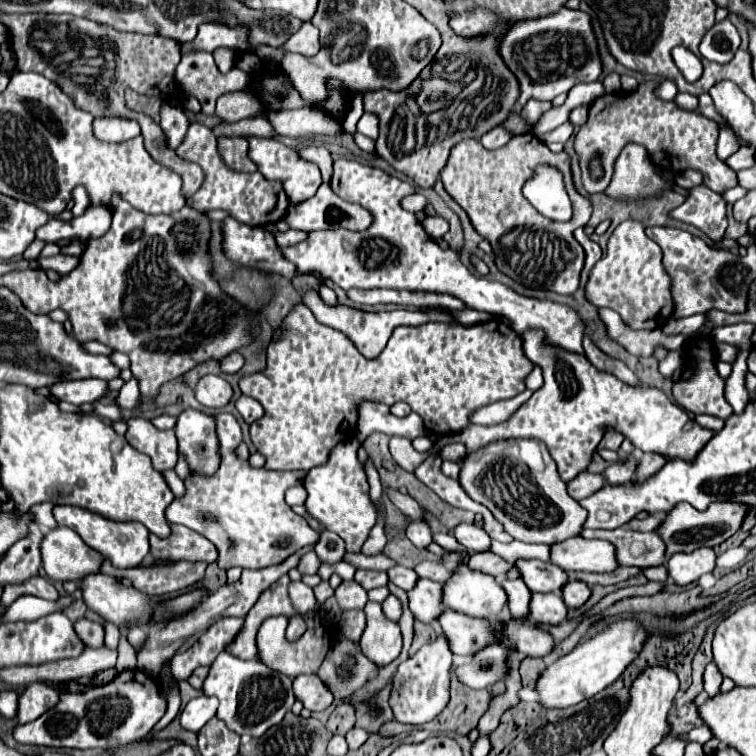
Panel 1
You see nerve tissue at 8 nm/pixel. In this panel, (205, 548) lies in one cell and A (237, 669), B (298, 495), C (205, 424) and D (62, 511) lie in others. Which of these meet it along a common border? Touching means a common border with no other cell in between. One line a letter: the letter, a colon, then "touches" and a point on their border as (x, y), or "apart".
A: apart
B: apart
C: apart
D: touches (149, 544)

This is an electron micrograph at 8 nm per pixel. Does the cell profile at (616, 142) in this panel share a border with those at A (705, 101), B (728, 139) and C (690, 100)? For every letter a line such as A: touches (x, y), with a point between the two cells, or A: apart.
A: touches (708, 117)
B: touches (715, 146)
C: touches (684, 108)

